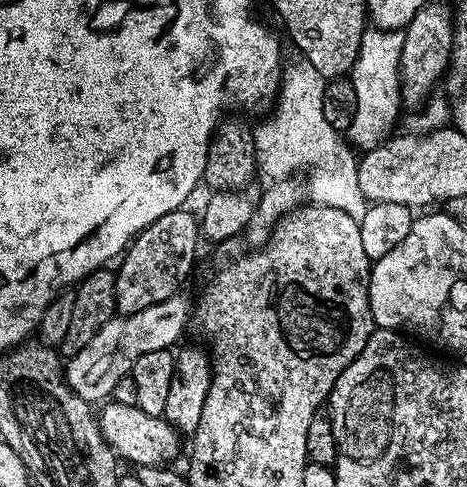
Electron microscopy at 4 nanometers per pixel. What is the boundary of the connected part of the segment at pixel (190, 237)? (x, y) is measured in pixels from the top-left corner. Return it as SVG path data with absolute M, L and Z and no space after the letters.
M183 208L168 212L144 228L126 248L120 266L116 268L117 313L121 317L134 315L163 300L170 299L181 291L180 287L191 272L198 242L200 243L200 222L197 215Z

